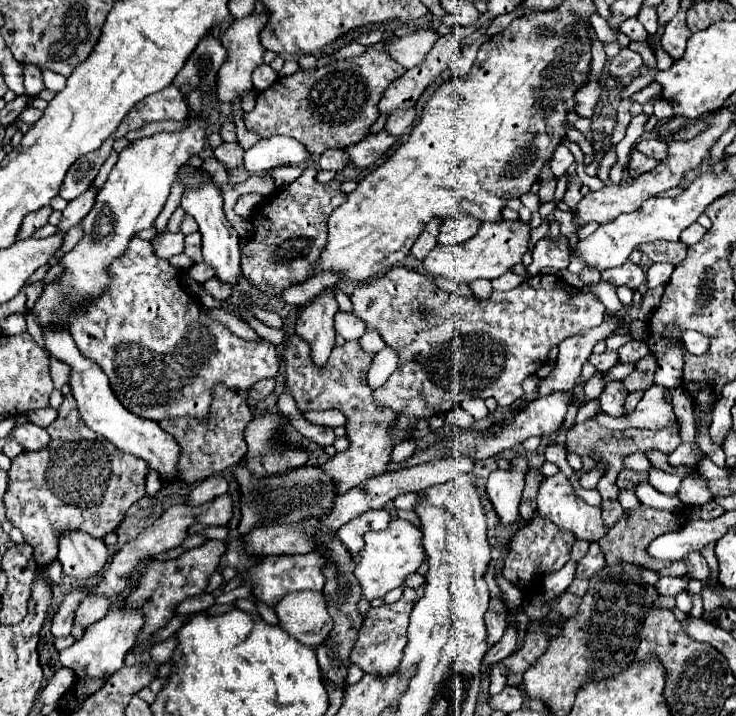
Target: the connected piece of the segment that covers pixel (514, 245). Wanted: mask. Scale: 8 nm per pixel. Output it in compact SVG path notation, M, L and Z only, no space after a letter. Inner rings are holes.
M517 220L517 222L483 222L479 232L467 240L467 244L457 244L457 246L441 246L437 244L431 254L423 260L423 268L431 280L437 276L455 280L461 284L471 284L475 280L495 280L509 272L515 264L521 262L523 254L529 250L529 224Z

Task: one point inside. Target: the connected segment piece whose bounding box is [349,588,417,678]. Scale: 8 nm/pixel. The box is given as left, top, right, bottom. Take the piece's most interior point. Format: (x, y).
(379, 648)

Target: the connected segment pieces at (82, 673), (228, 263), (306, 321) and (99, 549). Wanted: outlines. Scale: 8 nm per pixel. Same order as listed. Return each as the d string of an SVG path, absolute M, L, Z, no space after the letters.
M119 600L103 620L91 624L85 630L81 640L77 640L73 646L59 652L61 664L67 668L73 668L79 678L107 680L123 666L123 656L127 650L131 650L131 644L135 642L135 632L143 626L143 616L139 612L123 612L121 604L123 602Z
M209 180L207 184L199 188L187 188L181 198L181 208L191 214L197 224L199 232L203 234L203 262L209 264L215 270L215 278L223 284L231 284L233 288L239 286L241 282L241 252L239 252L239 236L233 230L233 226L225 220L223 214L223 198L219 188Z
M327 290L315 298L313 304L305 306L297 320L297 336L303 338L311 348L311 360L317 368L321 368L333 346L335 346L335 328L333 316L337 314L335 296Z
M85 532L61 534L61 540L59 540L59 562L63 564L63 572L69 578L73 578L75 582L85 582L85 580L97 576L99 572L103 572L103 568L107 566L107 560L109 560L109 550L103 544L103 540L91 538Z

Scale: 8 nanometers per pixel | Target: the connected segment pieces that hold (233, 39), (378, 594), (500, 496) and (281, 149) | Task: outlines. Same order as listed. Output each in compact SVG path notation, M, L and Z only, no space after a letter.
M261 12L261 14L249 14L245 18L237 18L231 22L231 26L223 32L221 36L221 42L223 46L227 48L227 62L223 64L223 68L219 70L219 86L217 86L217 100L219 102L231 102L233 98L237 98L241 92L249 90L253 84L251 84L251 72L255 66L259 66L263 62L263 54L265 54L265 48L261 46L259 42L259 32L265 28L269 20L269 12Z
M391 520L387 530L367 532L365 546L359 552L355 566L355 576L361 584L361 594L365 600L383 598L389 590L401 586L409 574L413 574L425 560L425 550L421 546L421 530L405 520Z
M517 456L511 460L511 464L511 470L497 470L487 482L487 498L499 518L499 528L509 528L519 522L519 500L527 472L527 460Z
M271 136L259 140L245 152L245 168L255 174L269 172L271 168L287 166L287 164L301 164L309 158L307 148L301 142L287 138L287 136Z

